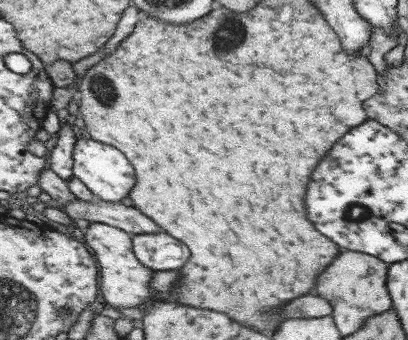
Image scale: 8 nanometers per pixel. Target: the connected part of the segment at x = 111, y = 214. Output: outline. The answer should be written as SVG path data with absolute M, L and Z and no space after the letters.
M74 200L63 207L75 220L87 219L90 222L104 222L120 229L128 230L128 233L149 234L162 232L160 223L156 223L152 217L148 217L136 206L124 205L124 203L112 203L104 200L87 202Z

